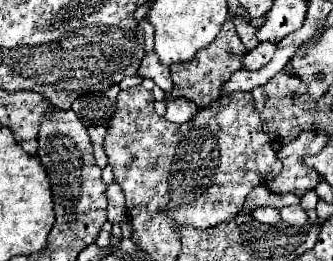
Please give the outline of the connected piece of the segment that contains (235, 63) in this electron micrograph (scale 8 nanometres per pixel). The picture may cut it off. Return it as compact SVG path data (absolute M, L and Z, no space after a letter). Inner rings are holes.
M232 19L224 21L218 37L214 39L214 43L202 51L198 51L198 55L192 59L192 61L184 61L184 63L174 63L170 67L172 71L172 81L174 81L174 87L172 91L168 93L170 99L178 99L178 97L186 97L190 101L194 101L198 107L208 107L210 103L214 103L218 97L220 97L220 91L222 91L222 85L232 77L232 73L244 69L242 65L242 57L244 57L246 47L242 45L236 29L234 29L234 23Z

